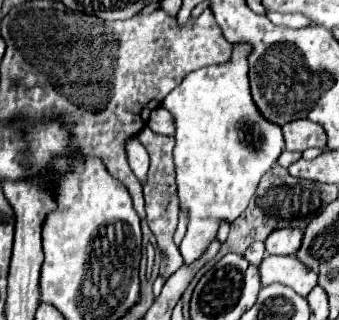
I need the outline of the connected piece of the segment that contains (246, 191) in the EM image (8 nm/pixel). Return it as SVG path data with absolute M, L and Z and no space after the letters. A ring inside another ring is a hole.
M236 44L232 58L226 64L206 66L190 72L164 100L164 108L168 108L176 120L176 146L174 146L174 166L176 166L176 190L180 208L188 212L188 230L180 244L180 252L184 256L184 264L190 266L196 262L216 238L220 222L234 222L248 206L250 198L256 192L260 178L272 168L284 150L284 136L280 126L268 122L258 112L256 104L250 96L248 84L248 58L250 46Z

